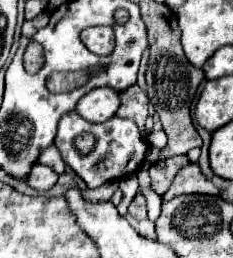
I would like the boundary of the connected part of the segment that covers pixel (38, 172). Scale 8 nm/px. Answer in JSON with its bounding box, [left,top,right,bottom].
[27,164,59,192]

